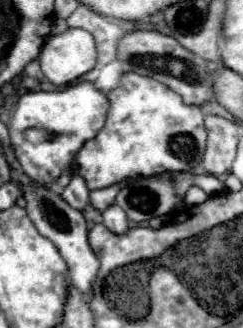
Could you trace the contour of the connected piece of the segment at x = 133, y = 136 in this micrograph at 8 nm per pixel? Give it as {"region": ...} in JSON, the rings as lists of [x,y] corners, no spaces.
{"region":[[[127,73],[123,77],[121,87],[107,93],[109,99],[109,113],[103,129],[97,133],[95,139],[87,141],[75,155],[73,173],[81,175],[89,189],[103,189],[115,183],[121,183],[131,177],[151,177],[165,171],[193,171],[205,153],[207,133],[203,127],[203,113],[195,105],[185,105],[183,99],[167,89],[163,83],[143,77],[137,73]]]}

